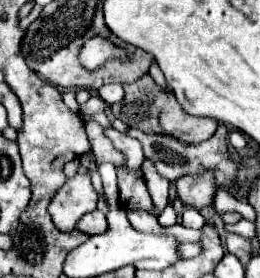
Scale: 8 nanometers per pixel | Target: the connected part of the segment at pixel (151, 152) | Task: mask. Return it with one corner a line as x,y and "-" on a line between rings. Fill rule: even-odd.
114,119
112,127
118,129
120,133
126,133
126,135
138,139
142,143
142,149
144,149
144,159
150,159
154,163
156,171
162,177
166,177
168,181
174,181
182,175
200,175
202,171
214,171
214,183
218,183
218,189
226,189
226,191
236,189
238,165
228,155
228,141
226,141
228,131
226,131
224,125
218,127
216,135
212,135
208,141
202,141
198,145
186,145
186,143
182,143
176,137
170,137
170,135
148,135
148,133
142,133
140,129
128,127
120,119

